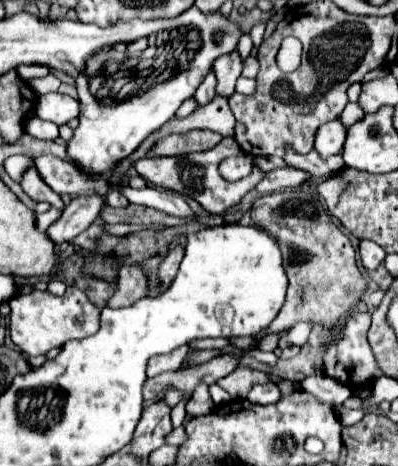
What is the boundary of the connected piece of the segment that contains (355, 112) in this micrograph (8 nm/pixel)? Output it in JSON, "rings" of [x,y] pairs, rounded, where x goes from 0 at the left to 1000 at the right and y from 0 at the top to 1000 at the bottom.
{"rings":[[[877,219],[877,223],[867,227],[867,236],[857,240],[857,249],[852,249],[852,253],[857,253],[857,262],[862,262],[862,266],[877,275],[887,262],[907,258],[907,253],[912,253],[912,245],[917,245],[917,240],[902,232],[902,223]]]}

